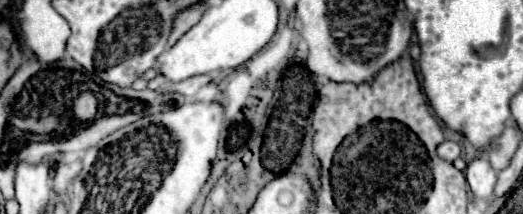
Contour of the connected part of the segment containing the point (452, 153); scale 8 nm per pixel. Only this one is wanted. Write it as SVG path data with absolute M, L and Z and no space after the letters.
M444 141L444 143L438 147L438 157L446 159L446 161L458 159L460 153L462 153L462 149L460 149L460 145L454 143L454 141Z

